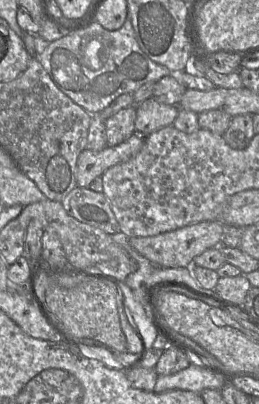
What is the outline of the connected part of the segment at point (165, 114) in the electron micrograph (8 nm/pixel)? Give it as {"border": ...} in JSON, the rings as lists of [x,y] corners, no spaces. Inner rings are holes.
{"border":[[[153,97],[137,106],[135,133],[145,138],[149,134],[166,126],[173,125],[179,112],[179,106],[166,105]]]}

